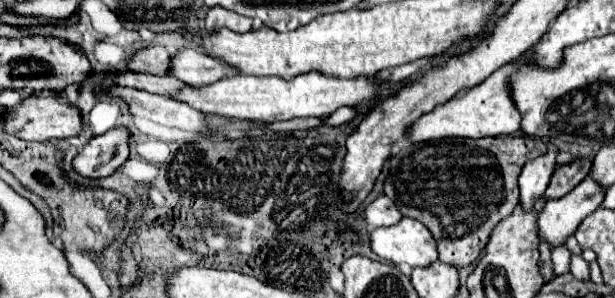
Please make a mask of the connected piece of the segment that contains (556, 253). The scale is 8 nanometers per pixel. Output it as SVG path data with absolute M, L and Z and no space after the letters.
M561 246L561 248L553 248L553 252L551 252L553 276L561 276L561 274L569 272L569 258L571 258L571 252L567 250L567 246Z

